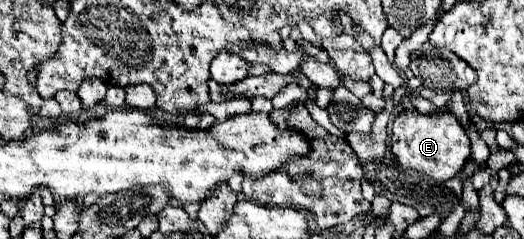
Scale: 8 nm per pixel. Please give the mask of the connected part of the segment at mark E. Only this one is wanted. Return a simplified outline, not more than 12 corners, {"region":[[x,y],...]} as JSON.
{"region":[[401,111],[391,151],[443,183],[471,141],[453,113]]}

